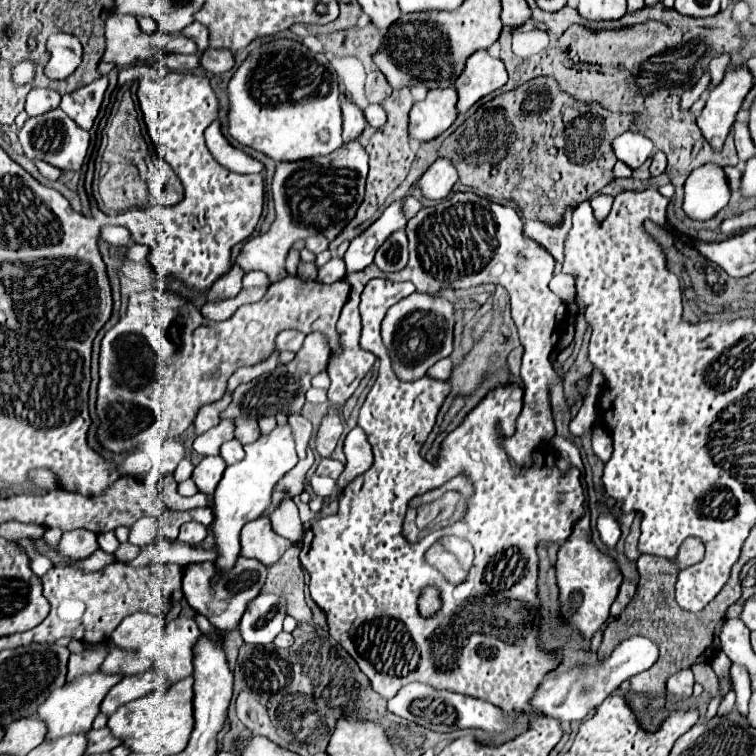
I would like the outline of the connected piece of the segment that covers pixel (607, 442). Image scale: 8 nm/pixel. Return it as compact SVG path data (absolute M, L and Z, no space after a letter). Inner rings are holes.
M600 426L592 428L592 450L602 462L608 462L612 456L612 438Z

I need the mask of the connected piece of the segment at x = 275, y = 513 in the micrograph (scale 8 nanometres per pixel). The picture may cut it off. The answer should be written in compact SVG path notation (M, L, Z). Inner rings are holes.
M284 494L284 498L278 502L278 506L270 512L270 522L274 524L274 530L292 540L298 542L304 536L304 524L298 518L298 508L290 496Z

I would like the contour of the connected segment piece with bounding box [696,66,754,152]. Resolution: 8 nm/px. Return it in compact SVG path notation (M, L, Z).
M738 66L732 68L716 88L712 88L708 102L696 122L702 130L702 136L716 152L722 150L742 100L746 98L752 84L754 80L750 70L746 66Z

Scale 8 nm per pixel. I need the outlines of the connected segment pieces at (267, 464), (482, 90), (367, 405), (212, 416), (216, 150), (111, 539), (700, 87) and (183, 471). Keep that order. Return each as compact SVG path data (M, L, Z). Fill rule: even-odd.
M276 426L276 430L272 430L270 436L260 436L258 442L246 444L244 450L244 460L226 468L214 492L214 522L210 524L210 530L214 534L214 550L218 556L214 560L216 576L212 578L212 584L216 584L226 572L234 568L236 560L240 558L240 530L246 522L262 516L262 512L270 508L276 484L298 462L290 426Z
M486 50L474 52L466 60L462 74L454 82L454 88L458 92L458 114L464 114L482 96L504 86L506 80L508 74L500 58L492 58Z
M384 278L370 280L370 282L366 284L364 292L362 292L362 300L360 300L362 338L360 338L360 342L362 342L362 348L368 348L370 352L374 352L374 354L380 358L380 376L376 378L372 390L368 392L364 404L362 404L362 408L360 408L360 416L358 416L358 426L366 432L368 442L372 444L374 464L372 464L364 474L356 476L356 478L344 488L344 492L342 492L342 496L340 496L340 510L338 510L334 516L320 518L320 520L312 522L312 526L306 530L306 536L302 538L300 564L302 564L302 568L310 574L310 584L308 584L308 586L310 586L310 594L312 594L312 598L314 598L314 602L316 602L316 604L326 612L326 616L328 616L328 628L330 628L328 632L330 632L330 636L332 636L334 640L338 640L338 642L342 644L342 648L344 648L352 658L356 658L360 670L368 676L372 688L374 688L380 696L384 696L384 692L398 692L402 686L406 686L406 684L410 684L410 682L424 682L424 684L428 684L428 686L432 686L432 688L438 688L438 690L450 690L450 692L460 692L460 694L466 694L466 696L472 696L472 698L482 698L482 700L486 700L486 702L492 702L492 704L500 706L502 710L514 710L514 708L516 708L516 710L530 712L530 708L528 708L530 696L534 694L534 690L538 688L538 684L542 682L542 678L544 678L550 670L554 670L554 668L558 666L558 662L560 662L560 654L548 654L546 650L542 650L542 648L538 646L538 640L536 640L536 636L538 636L538 634L536 634L536 632L538 632L538 608L540 608L540 602L538 602L538 598L536 598L536 578L538 578L536 544L538 544L542 538L550 538L553 542L562 544L568 536L570 536L574 522L576 522L576 520L582 516L582 512L584 512L584 508L582 508L582 504L584 504L584 491L580 482L581 474L577 468L570 468L568 472L560 474L560 472L558 472L558 466L556 466L556 454L554 454L554 450L550 448L550 444L540 446L540 448L534 452L534 464L532 464L530 468L524 468L524 470L518 470L518 466L504 454L504 450L502 450L500 444L498 444L499 435L501 434L504 437L514 435L516 432L516 420L518 420L518 414L522 412L522 404L524 404L524 390L522 390L522 386L512 384L512 382L490 390L490 392L466 414L466 418L460 422L460 426L458 426L456 430L452 430L450 436L442 442L436 462L428 462L428 460L422 458L420 454L422 444L424 444L424 440L427 440L431 433L432 426L434 426L434 422L436 422L436 414L438 414L438 410L440 410L440 406L442 406L442 400L444 400L446 394L448 394L448 392L446 392L446 382L440 382L440 380L434 380L434 378L428 378L428 376L424 376L424 378L420 378L420 380L414 380L414 382L400 382L400 380L396 378L396 374L392 372L392 368L390 368L390 358L388 358L388 352L386 352L386 348L384 348L380 333L381 322L386 312L388 312L388 308L390 308L392 304L396 304L398 300L410 296L412 292L414 292L414 284L412 284L412 282L390 282L390 280L384 280ZM430 464L432 464L432 468L458 468L458 474L460 474L460 472L466 472L466 474L474 480L476 492L474 492L474 496L468 500L468 512L466 512L466 518L464 518L464 520L460 520L460 522L456 522L456 524L452 524L452 526L448 526L448 528L442 528L440 532L432 532L432 534L428 534L426 538L422 538L420 542L412 544L412 542L408 542L408 540L404 538L404 534L402 534L402 522L404 522L404 514L406 514L408 502L410 502L416 494L424 494L426 490L432 490L434 484L438 484L438 474L430 470ZM448 534L468 540L468 542L474 546L474 552L476 552L474 564L472 564L472 568L470 568L470 576L468 576L462 584L458 584L458 586L448 584L438 570L434 570L432 566L426 566L426 562L424 562L424 552L426 552L434 542L438 542L442 536L448 536ZM426 586L436 586L436 588L438 588L442 606L440 606L440 610L438 610L434 616L426 618L426 622L416 622L416 600L420 598L420 592L422 592L422 588L426 588ZM450 648L460 648L460 656L458 656L458 660L456 660L456 664L454 664L452 670L448 668L448 664L450 664L450 662L448 662L448 660L450 660Z
M226 392L226 396L220 402L212 402L208 406L202 406L196 420L194 420L194 428L196 434L202 434L206 430L210 430L212 426L216 426L220 422L220 412L232 402L232 392Z
M212 122L206 128L206 146L210 148L212 156L228 170L236 174L252 174L252 172L264 172L264 164L244 150L234 148L224 134L220 132L220 122Z
M114 532L100 534L100 536L98 536L98 544L100 544L100 548L102 548L104 552L108 552L108 554L114 554L114 552L118 550L118 546L120 546L120 542L118 542L118 538L116 538Z
M704 72L702 78L700 78L692 88L688 88L688 90L682 94L682 98L680 98L680 108L682 108L682 110L688 110L688 108L700 98L700 94L708 88L708 82L710 82L710 74Z
M184 458L184 460L178 464L178 468L174 470L174 480L176 480L176 482L184 482L184 480L188 480L188 478L192 476L192 470L194 470L192 462L190 462L188 458Z

